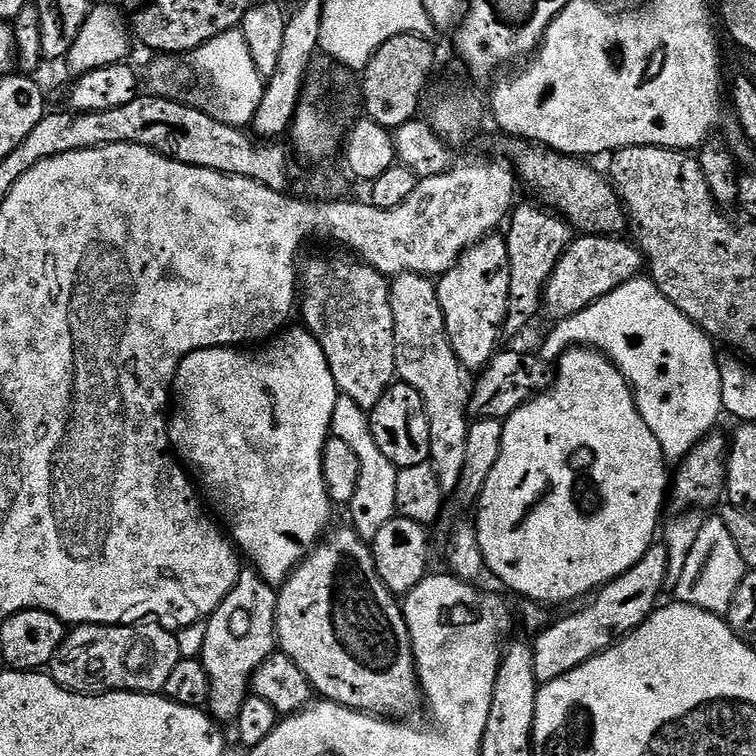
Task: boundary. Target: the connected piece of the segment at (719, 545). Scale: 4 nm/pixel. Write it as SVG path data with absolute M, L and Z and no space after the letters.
M719 518L705 519L702 531L694 542L694 550L690 550L690 558L686 558L682 579L674 590L675 599L707 612L726 614L730 610L730 602L734 602L734 590L738 590L738 582L742 582L745 571L738 549L723 522Z

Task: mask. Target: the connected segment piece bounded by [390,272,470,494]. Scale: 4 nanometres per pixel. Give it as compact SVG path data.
M403 272L391 281L390 306L394 310L394 342L396 343L396 374L403 383L414 386L418 394L422 394L422 406L426 410L426 418L430 422L430 454L428 459L432 470L440 483L444 494L455 493L462 478L462 462L466 460L466 434L470 423L467 410L470 398L469 381L464 381L466 369L454 354L450 346L450 338L446 334L442 306L436 297L438 288L429 277L419 276L413 272Z

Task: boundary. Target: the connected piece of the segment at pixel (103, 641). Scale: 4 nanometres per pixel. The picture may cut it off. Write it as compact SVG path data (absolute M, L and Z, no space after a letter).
M121 622L115 626L107 624L77 624L65 635L62 646L54 654L50 665L50 675L54 682L58 682L62 687L69 688L72 692L82 692L85 694L103 694L106 692L147 692L149 694L163 693L166 681L170 678L170 673L174 671L174 666L178 666L181 660L178 642L176 641L176 632L169 630L165 625L159 622L153 624L128 624L132 622Z

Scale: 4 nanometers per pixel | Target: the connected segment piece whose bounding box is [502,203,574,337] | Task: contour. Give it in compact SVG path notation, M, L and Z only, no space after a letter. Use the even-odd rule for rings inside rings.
M535 203L522 204L511 213L506 224L510 258L510 294L508 295L508 313L502 329L505 337L518 335L536 315L538 317L541 315L544 287L548 284L554 266L558 266L562 254L574 239L573 229L559 215Z

